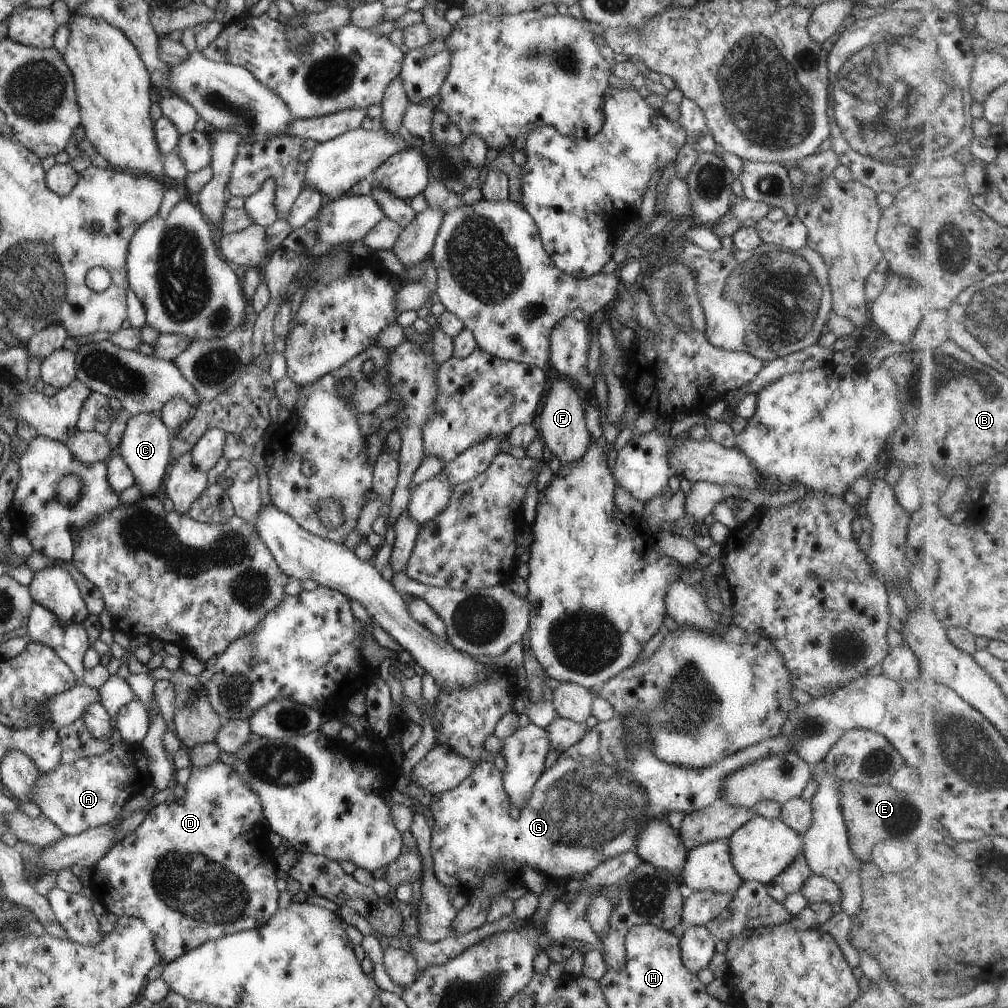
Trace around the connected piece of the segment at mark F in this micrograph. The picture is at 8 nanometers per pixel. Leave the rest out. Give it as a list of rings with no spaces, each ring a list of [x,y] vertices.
[[[566,378],[556,379],[552,382],[546,403],[540,414],[540,432],[545,442],[548,453],[554,454],[560,460],[563,466],[570,466],[586,454],[590,446],[590,432],[586,427],[586,418],[584,417],[584,405],[586,401],[581,400],[574,385]]]

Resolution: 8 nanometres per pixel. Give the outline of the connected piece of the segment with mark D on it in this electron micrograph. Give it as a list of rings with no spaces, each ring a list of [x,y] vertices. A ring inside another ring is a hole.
[[[220,761],[206,768],[196,768],[194,766],[185,788],[186,794],[180,800],[164,801],[153,807],[140,826],[124,837],[123,840],[119,840],[112,847],[112,850],[95,864],[90,878],[90,887],[94,890],[94,896],[101,902],[106,911],[115,914],[117,917],[139,918],[146,924],[148,930],[154,936],[154,944],[158,954],[160,954],[159,965],[162,968],[175,958],[182,956],[184,952],[194,950],[194,948],[198,948],[198,946],[202,946],[210,940],[216,940],[241,930],[255,929],[266,924],[279,909],[279,892],[276,887],[279,869],[277,868],[277,859],[274,857],[274,848],[268,843],[270,830],[264,821],[263,806],[258,794],[248,784],[242,782],[238,772],[234,772],[233,766]]]

